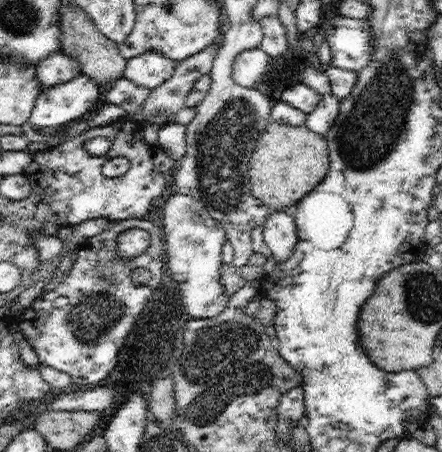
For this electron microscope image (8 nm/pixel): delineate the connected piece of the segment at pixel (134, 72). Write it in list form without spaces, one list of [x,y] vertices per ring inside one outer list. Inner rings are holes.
[[[146,51],[128,60],[124,77],[152,90],[163,85],[175,71],[175,61],[158,51]]]

